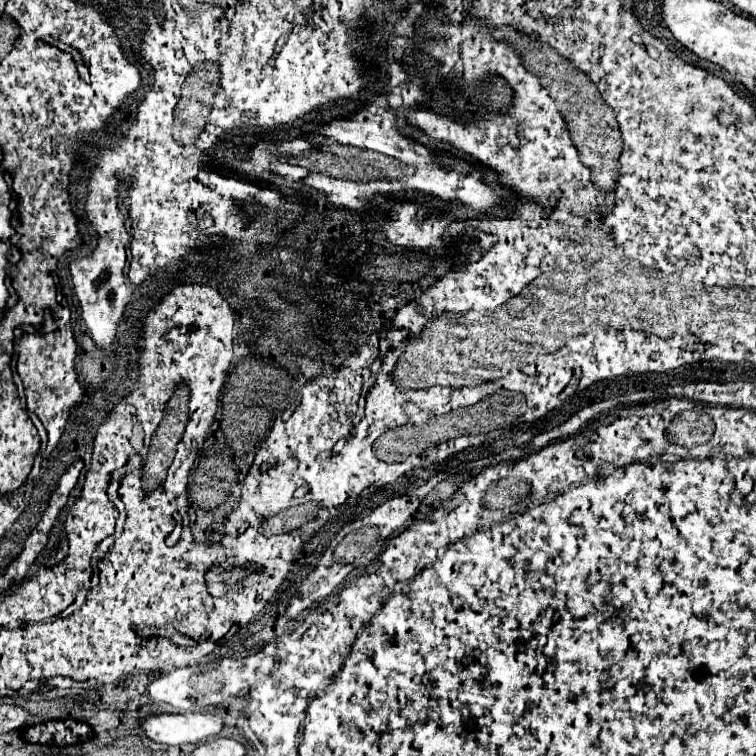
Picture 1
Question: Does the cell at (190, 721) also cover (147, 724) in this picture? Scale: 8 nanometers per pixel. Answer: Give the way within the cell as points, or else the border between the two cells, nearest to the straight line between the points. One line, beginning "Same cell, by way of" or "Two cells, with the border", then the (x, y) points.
Same cell, by way of (170, 728)

